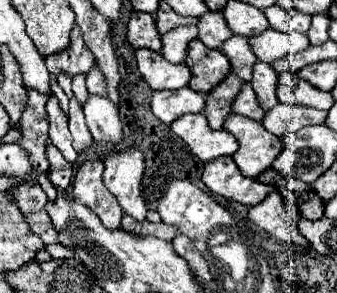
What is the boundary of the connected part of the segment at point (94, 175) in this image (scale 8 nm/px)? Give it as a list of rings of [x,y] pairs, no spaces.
[[[85,161],[75,175],[71,195],[77,203],[83,203],[93,213],[97,213],[101,223],[113,231],[119,229],[123,213],[121,207],[117,207],[117,199],[105,189],[101,181],[101,173],[103,173],[101,161]]]

